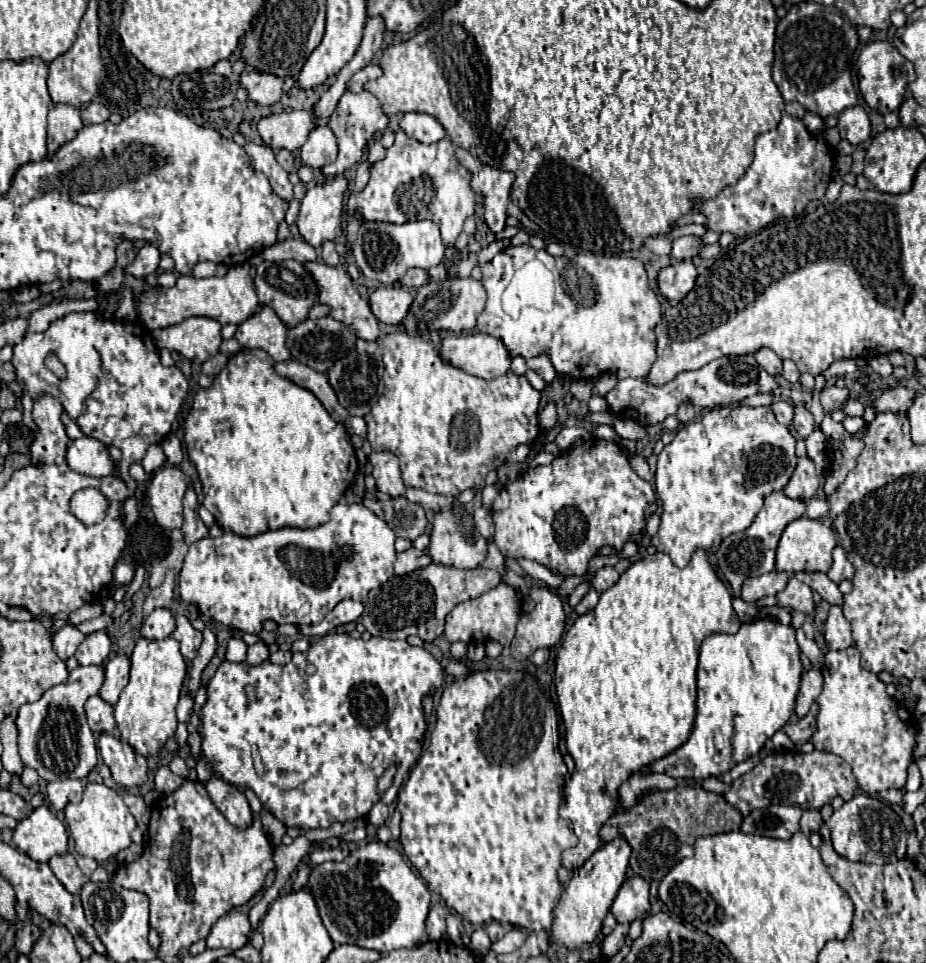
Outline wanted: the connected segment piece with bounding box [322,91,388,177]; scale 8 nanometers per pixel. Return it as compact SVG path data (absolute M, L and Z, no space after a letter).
M346 91L342 95L336 111L332 113L328 127L334 131L334 135L338 139L338 157L334 163L322 167L322 173L326 177L336 177L336 175L342 175L344 171L348 171L350 167L354 167L362 159L362 155L364 155L366 147L372 143L372 139L378 133L384 133L388 129L388 115L382 111L380 101L372 93L368 93L368 91L362 91L362 93Z

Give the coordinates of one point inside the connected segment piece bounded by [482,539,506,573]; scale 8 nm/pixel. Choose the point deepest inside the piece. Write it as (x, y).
(495, 560)

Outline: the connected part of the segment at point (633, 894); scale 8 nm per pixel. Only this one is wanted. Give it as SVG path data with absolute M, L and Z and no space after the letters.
M638 875L626 879L610 911L618 923L632 923L636 917L646 917L650 911L648 883Z

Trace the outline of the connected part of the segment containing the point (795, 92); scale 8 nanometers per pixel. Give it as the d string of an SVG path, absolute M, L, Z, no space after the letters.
M818 3L794 5L776 27L776 61L772 77L784 101L796 99L820 117L838 115L854 107L858 95L850 75L850 61L856 47L856 29L840 9Z

